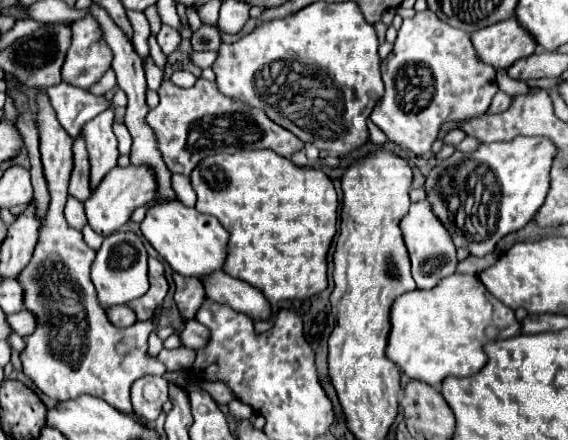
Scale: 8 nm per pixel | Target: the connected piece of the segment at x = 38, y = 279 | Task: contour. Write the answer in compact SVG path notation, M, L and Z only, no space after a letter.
M45 90L37 92L35 104L37 104L37 130L41 136L41 146L39 146L41 162L43 162L45 180L47 180L49 192L51 192L51 204L49 204L47 216L45 216L45 224L39 230L39 242L37 242L35 254L33 254L29 266L21 272L21 280L19 280L19 284L25 288L25 308L37 316L35 332L25 338L27 348L21 354L23 370L41 392L55 398L57 402L73 400L83 394L91 394L91 396L97 396L97 398L109 402L119 412L135 416L141 424L147 424L145 418L141 418L133 412L133 406L129 400L129 388L137 378L145 376L145 374L165 374L165 370L167 370L157 358L149 356L149 352L147 352L147 336L153 330L153 320L157 316L161 316L163 304L159 304L155 308L155 312L149 320L145 320L145 322L137 320L137 324L133 324L129 328L117 328L107 320L105 312L101 310L101 304L97 302L97 290L89 276L91 264L95 258L95 250L85 244L83 234L79 230L75 230L67 224L65 214L63 214L63 208L67 202L67 184L69 184L69 176L73 170L73 140L75 138L69 136L65 132L65 128L61 128L61 124L57 122L57 114L55 114Z

